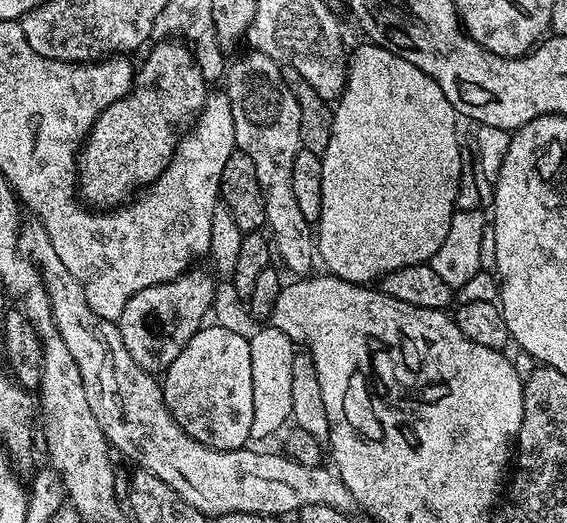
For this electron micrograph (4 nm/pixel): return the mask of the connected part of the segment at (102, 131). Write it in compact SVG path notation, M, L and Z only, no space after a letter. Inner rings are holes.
M160 40L155 45L156 47L149 52L148 59L144 62L144 67L141 70L139 67L138 77L135 79L132 91L119 98L114 104L110 104L110 108L106 108L100 113L98 120L92 126L92 131L88 133L88 137L84 139L84 144L80 148L78 155L78 194L89 207L95 208L97 211L103 212L109 208L119 207L121 204L127 203L137 193L136 186L147 188L153 182L156 182L158 176L162 176L162 172L170 164L170 160L176 151L176 145L179 144L186 128L191 127L195 123L198 112L203 110L204 103L208 100L210 84L202 76L202 68L198 68L196 55L192 53L192 47L180 40Z

